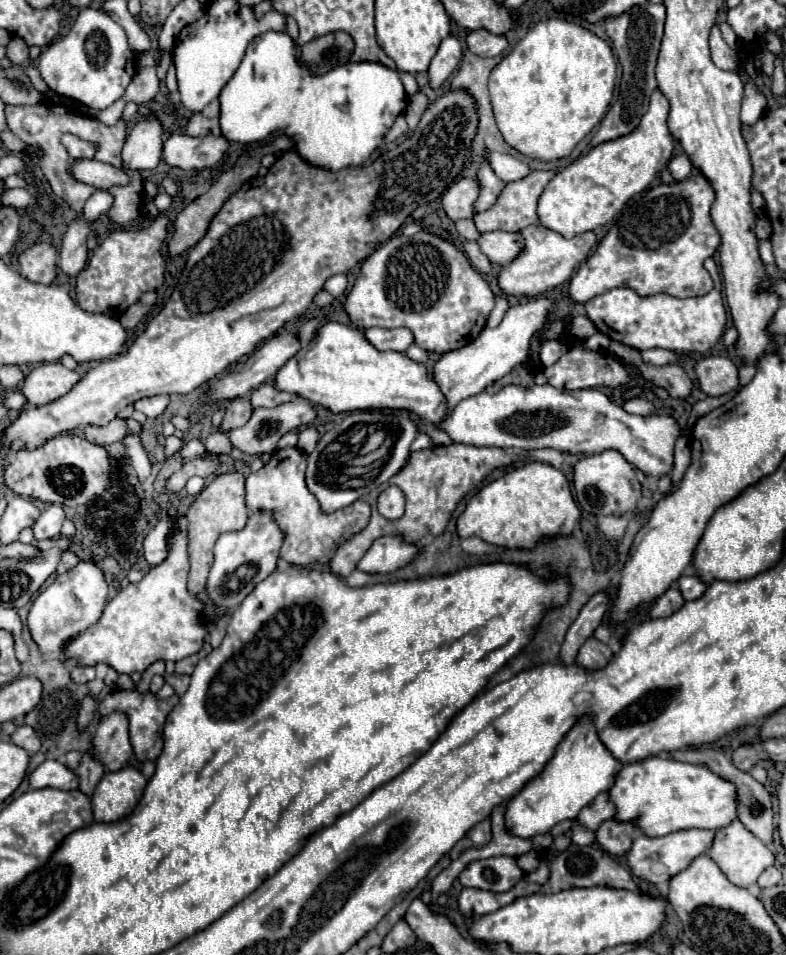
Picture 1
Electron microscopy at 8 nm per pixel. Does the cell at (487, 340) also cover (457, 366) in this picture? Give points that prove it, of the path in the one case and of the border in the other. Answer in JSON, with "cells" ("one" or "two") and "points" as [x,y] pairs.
{"cells":"one","points":[[476,359]]}

